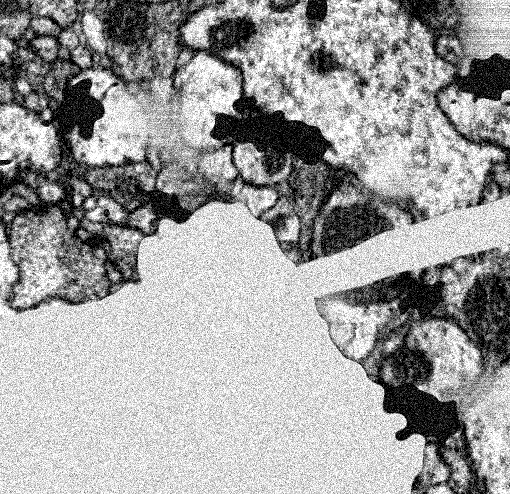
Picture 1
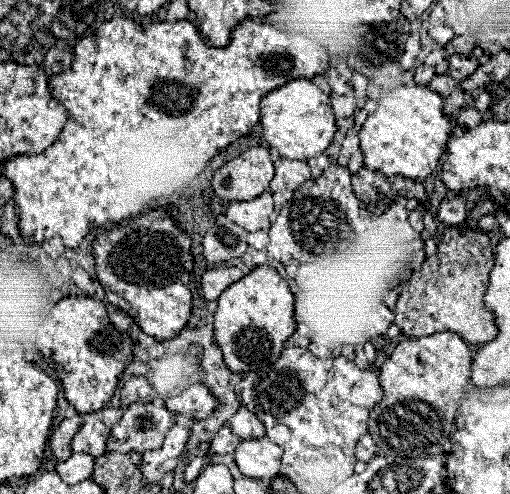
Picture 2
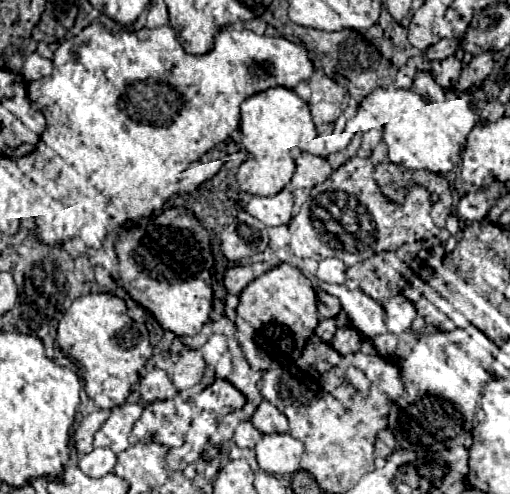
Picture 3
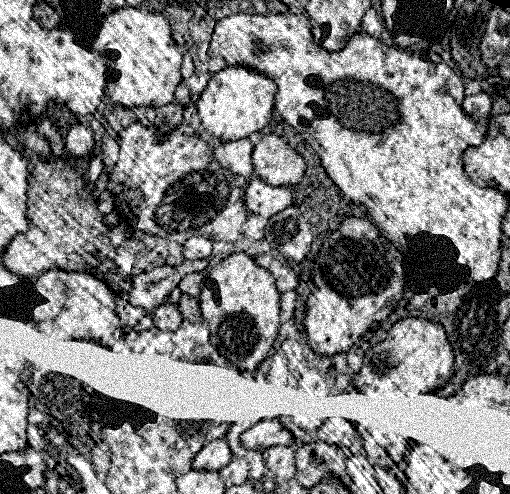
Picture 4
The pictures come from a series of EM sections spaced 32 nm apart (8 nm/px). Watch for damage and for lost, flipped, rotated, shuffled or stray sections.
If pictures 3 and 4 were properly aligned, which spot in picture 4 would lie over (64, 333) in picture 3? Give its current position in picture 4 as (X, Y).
(447, 362)

